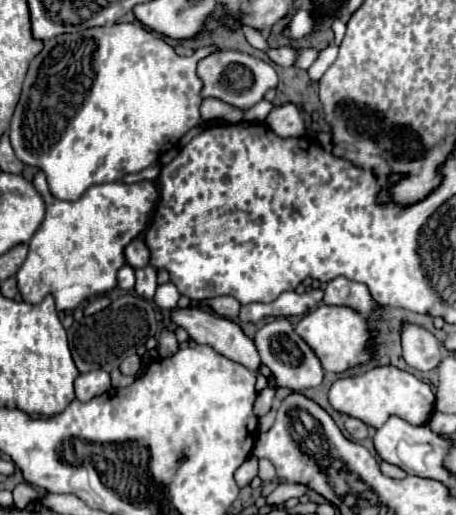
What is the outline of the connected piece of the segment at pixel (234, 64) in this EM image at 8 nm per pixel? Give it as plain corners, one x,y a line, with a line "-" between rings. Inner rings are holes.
217,51
207,55
199,61
197,75
203,81
203,97
215,97
239,109
253,107
263,99
267,89
277,85
277,73
269,63
241,51

